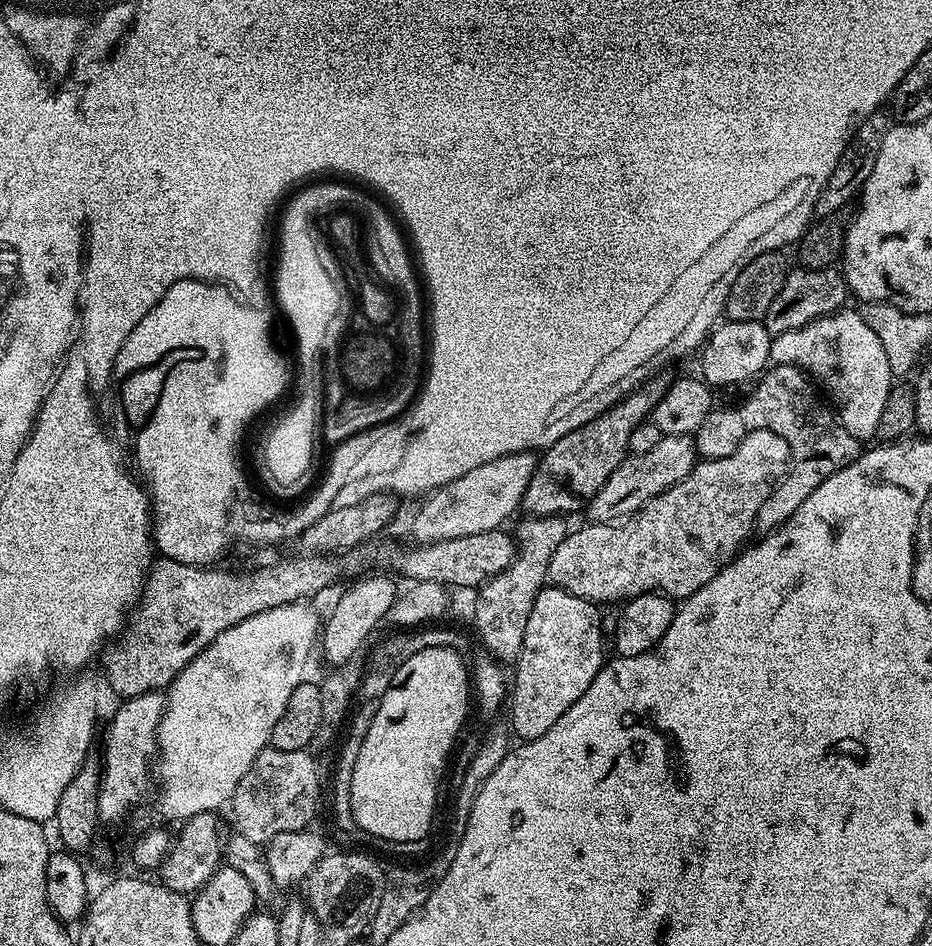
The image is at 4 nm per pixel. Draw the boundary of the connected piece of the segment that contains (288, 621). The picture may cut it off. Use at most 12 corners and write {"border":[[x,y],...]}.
{"border":[[301,602],[222,630],[169,684],[158,812],[220,810],[305,683]]}

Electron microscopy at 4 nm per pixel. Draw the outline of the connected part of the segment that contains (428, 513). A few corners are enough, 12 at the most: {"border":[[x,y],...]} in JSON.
{"border":[[515,452],[454,478],[412,520],[421,545],[504,526],[537,461]]}

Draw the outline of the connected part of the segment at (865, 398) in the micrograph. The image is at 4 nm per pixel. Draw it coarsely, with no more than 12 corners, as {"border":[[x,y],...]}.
{"border":[[863,315],[773,336],[771,363],[828,388],[857,438],[875,437],[894,377]]}

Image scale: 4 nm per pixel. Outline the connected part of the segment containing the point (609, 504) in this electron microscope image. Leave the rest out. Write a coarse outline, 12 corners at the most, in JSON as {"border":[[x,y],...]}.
{"border":[[663,436],[627,455],[587,519],[611,524],[691,474],[690,436]]}

